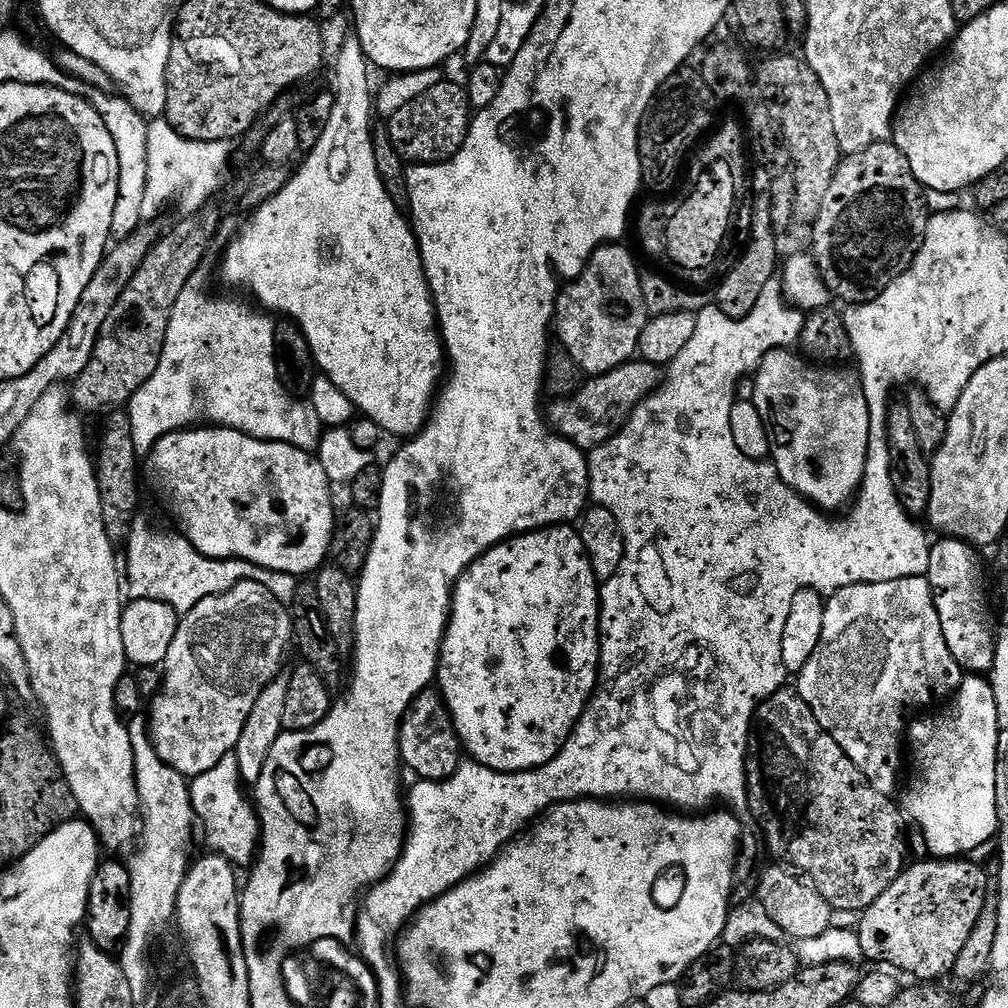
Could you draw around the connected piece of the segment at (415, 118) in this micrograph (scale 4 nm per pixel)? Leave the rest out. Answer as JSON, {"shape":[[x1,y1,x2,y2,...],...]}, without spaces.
{"shape":[[443,82,426,90,388,118,386,131,394,150,409,165,442,164,460,152,468,137,468,125,472,123,473,115,465,85]]}

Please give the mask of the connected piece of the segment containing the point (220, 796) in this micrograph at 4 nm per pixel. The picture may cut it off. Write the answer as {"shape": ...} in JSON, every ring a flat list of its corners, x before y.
{"shape":[[230,754,218,762,206,774,191,781,192,809,196,811,199,827,204,827,204,836,213,853,225,856,234,866,251,865,258,856,258,813,244,797,240,771,235,755]]}

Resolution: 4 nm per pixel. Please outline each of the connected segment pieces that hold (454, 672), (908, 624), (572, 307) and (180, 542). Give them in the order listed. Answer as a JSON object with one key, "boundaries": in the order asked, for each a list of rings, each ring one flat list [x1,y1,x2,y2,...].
{"boundaries":[[[549,526,539,529,535,532,525,532,519,536,514,536,510,540,503,540,501,544,495,544,488,552,483,552,473,564,471,564,460,576,460,581,456,583,456,587,452,590,452,614,448,618,448,628,444,632,444,640,440,643,440,663,436,669,435,683,438,685,438,691,444,698,444,703,448,706,448,713,452,715,452,721,456,727,456,732,460,735,460,742,465,753,468,752,473,761,482,766,486,766,495,772,528,772,531,768,543,768,545,764,555,758,569,736,572,735,572,729,576,727,576,723,580,721,580,716,584,713,584,709,588,707,588,701,592,699,600,678,600,646,602,637,600,635,600,590,598,587,598,577,594,574,590,558,584,549,584,543,580,537,579,531,572,526]],[[927,575,911,576,910,578,898,578,894,582,874,582,873,584,855,584,839,588,838,591,831,593,827,597,824,605,824,617,822,618,822,638,818,642,818,650,806,662,806,666,799,672,798,691,800,696,810,706,814,718,842,746,842,750,854,762,854,766,862,775,865,781,872,785,872,789,881,796,891,797,891,792,896,788,896,775,900,772,900,735,904,732,904,715,907,714,908,708,920,708,923,704,932,704,939,696,944,696,959,688,962,679,962,669,957,660,950,654,946,646,946,638,942,634,942,624,938,618,934,598,932,597,932,587,928,585]],[[620,242,600,245,589,258,584,273,565,283,556,298,555,331,560,331,560,340,564,343,563,351,572,357,572,361,584,374,609,372,633,359,640,346,642,330,650,319,646,298,642,298,641,265,636,265,631,250,623,248,624,246]],[[143,519,132,523,132,533,126,541,128,568,126,564,126,588,137,600,161,600,177,614,194,610,200,602,219,592,229,592,243,580,260,580,262,569,249,560,213,560,197,552,183,535,167,536,164,532,151,532]]]}

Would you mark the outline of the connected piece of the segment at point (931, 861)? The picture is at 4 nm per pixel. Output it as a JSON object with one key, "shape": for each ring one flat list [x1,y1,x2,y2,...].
{"shape":[[927,858,928,860,924,860,921,864,912,864,909,863,907,867,905,867,904,871,901,872,900,877,887,888,885,892,883,892,878,899,876,899,869,908,865,908,862,915,859,917,860,920,860,928,858,927,858,935,860,938,860,950,863,956,863,959,868,960,877,960,877,965,887,966,889,969,898,970,896,968,901,968,904,972,913,972,914,975,920,976,916,978,921,978,923,981,932,981,938,982,941,978,942,974,950,974,954,971,955,962,957,962,958,954,960,950,963,948,963,944,965,942,965,937,963,935,960,936,938,936,936,935,936,931,939,930,940,924,939,920,944,920,948,916,948,912,952,912,955,908,960,908,963,904,968,904,971,900,979,901,982,895,985,895,987,888,987,880,988,875,985,872,985,869,975,864,972,861,972,858]]}

